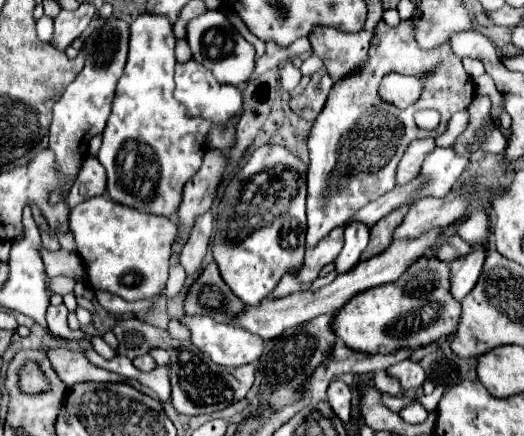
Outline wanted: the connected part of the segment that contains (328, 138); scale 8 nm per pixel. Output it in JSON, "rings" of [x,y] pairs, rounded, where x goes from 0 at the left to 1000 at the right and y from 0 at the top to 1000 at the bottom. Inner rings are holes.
{"rings":[[[786,44],[763,48],[756,62],[725,48],[718,57],[702,135],[691,154],[676,158],[656,181],[641,186],[615,259],[595,287],[588,346],[588,534],[584,567],[603,562],[637,521],[656,516],[687,470],[740,443],[756,424],[756,378],[775,333],[802,314],[828,314],[851,300],[855,273],[874,255],[889,250],[905,222],[905,186],[885,163],[878,131],[863,117],[859,99],[828,112],[802,112],[790,89]],[[752,163],[763,172],[805,177],[809,200],[800,229],[779,250],[756,250],[721,218],[721,195],[733,172]],[[805,250],[832,250],[840,259],[840,291],[809,300],[790,282],[790,257]]]}

